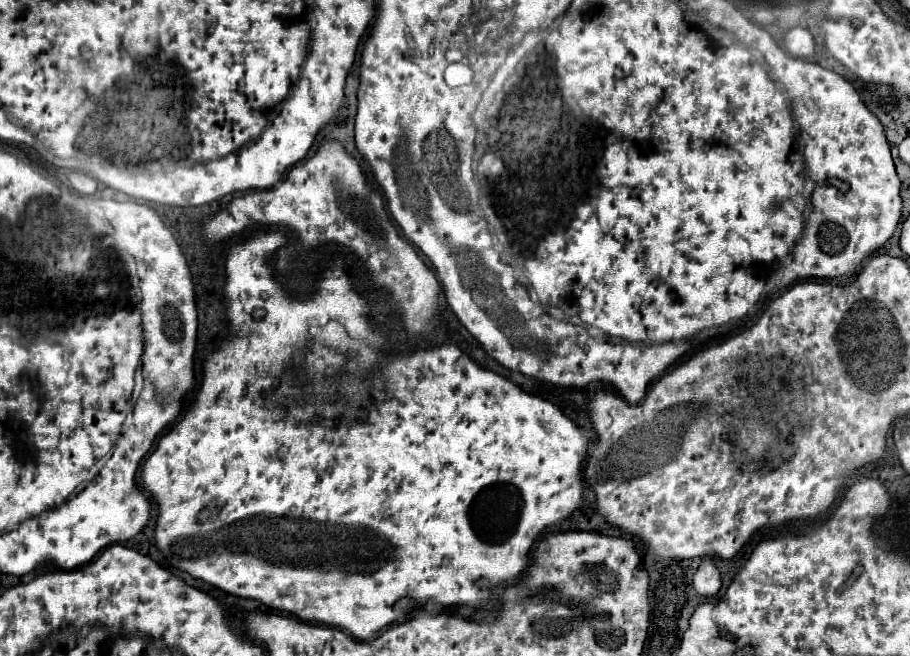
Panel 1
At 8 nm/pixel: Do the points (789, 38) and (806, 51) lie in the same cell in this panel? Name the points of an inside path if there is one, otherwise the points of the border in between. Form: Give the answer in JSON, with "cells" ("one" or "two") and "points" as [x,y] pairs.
{"cells":"one","points":[[802,39]]}

